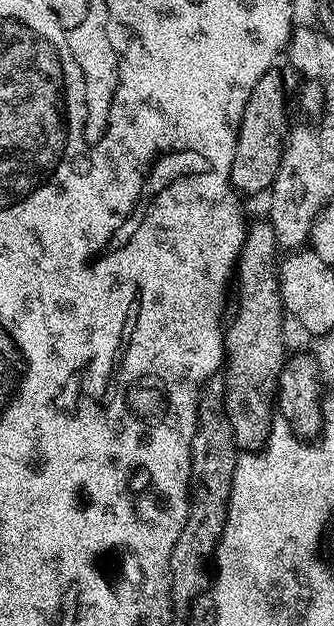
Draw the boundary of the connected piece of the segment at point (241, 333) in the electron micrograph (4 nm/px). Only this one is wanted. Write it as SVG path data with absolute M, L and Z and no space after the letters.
M267 219L248 226L235 270L237 310L232 310L225 335L225 414L233 428L233 439L241 451L265 447L275 420L275 394L281 368L285 366L285 321L287 314L281 302L277 282L279 246L275 231Z

